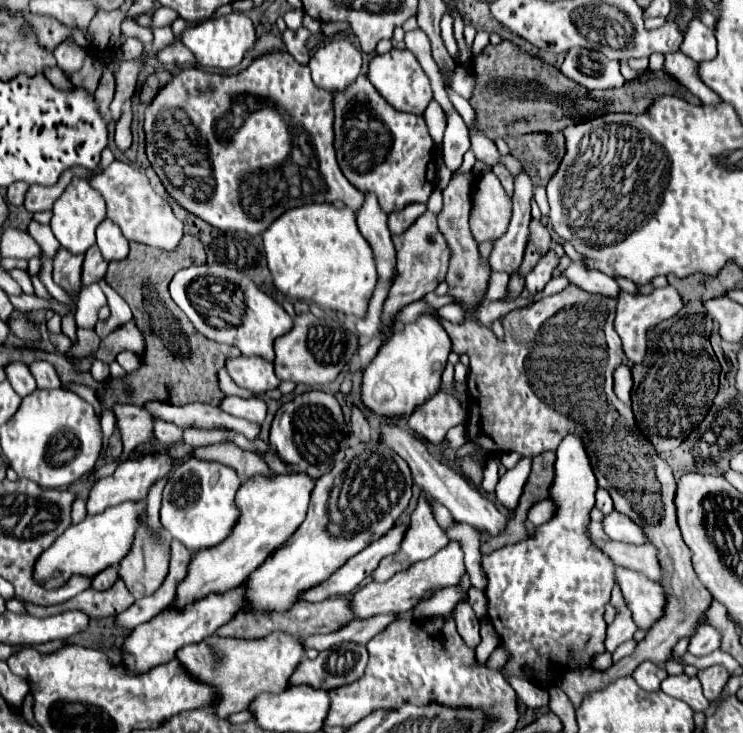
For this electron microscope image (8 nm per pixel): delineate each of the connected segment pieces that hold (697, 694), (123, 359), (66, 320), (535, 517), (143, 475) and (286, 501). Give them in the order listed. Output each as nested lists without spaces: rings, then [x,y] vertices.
[[[686,674],[668,676],[662,682],[662,692],[670,694],[678,700],[684,700],[686,704],[690,704],[694,708],[694,712],[704,712],[710,706],[710,702],[702,694],[702,686],[696,676],[686,676]]]
[[[120,352],[118,356],[116,356],[116,362],[126,370],[126,372],[136,372],[138,368],[140,368],[140,358],[136,356],[136,354],[132,354],[132,352]]]
[[[68,313],[61,320],[62,332],[67,335],[72,343],[76,341],[76,323],[73,313]]]
[[[544,500],[544,502],[538,502],[538,504],[534,504],[534,508],[530,508],[528,522],[530,522],[530,524],[534,524],[534,526],[542,526],[542,524],[546,524],[548,520],[552,520],[554,510],[556,510],[554,500]]]
[[[156,452],[156,454],[146,454],[142,458],[132,458],[126,460],[122,464],[118,464],[118,468],[114,470],[114,474],[96,480],[90,498],[88,498],[88,514],[94,512],[102,512],[108,506],[116,506],[122,504],[126,500],[146,500],[148,490],[154,482],[158,482],[160,478],[164,478],[166,474],[170,474],[174,470],[174,460],[170,458],[168,452]]]
[[[306,472],[254,476],[248,482],[244,482],[236,496],[240,508],[238,524],[234,526],[228,540],[224,540],[222,544],[194,552],[188,576],[178,584],[176,598],[172,604],[190,604],[190,600],[200,600],[202,594],[226,592],[242,584],[248,578],[248,574],[262,566],[264,560],[274,550],[278,550],[304,522],[312,488],[314,478],[310,478]]]

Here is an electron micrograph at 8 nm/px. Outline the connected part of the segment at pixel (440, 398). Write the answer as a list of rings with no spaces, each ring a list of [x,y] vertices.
[[[440,388],[430,400],[420,404],[410,416],[410,428],[432,444],[440,444],[450,428],[462,424],[466,418],[466,410],[460,406],[460,400],[452,394],[452,390]]]

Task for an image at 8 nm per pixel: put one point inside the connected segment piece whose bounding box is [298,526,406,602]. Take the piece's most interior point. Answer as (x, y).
(348, 577)

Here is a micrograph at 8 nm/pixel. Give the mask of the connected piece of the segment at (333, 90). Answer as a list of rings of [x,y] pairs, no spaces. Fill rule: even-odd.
[[[334,38],[320,44],[312,52],[308,66],[318,88],[330,94],[338,94],[358,78],[362,68],[362,54],[348,38]]]

